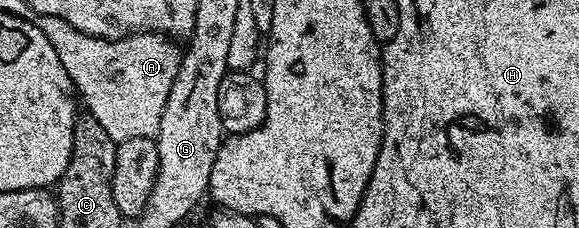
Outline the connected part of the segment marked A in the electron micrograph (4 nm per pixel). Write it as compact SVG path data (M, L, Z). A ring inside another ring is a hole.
M37 16L35 23L59 54L84 111L95 117L113 140L156 137L171 82L181 65L182 49L170 37L159 32L130 32L120 40L105 40L75 30L63 18Z

